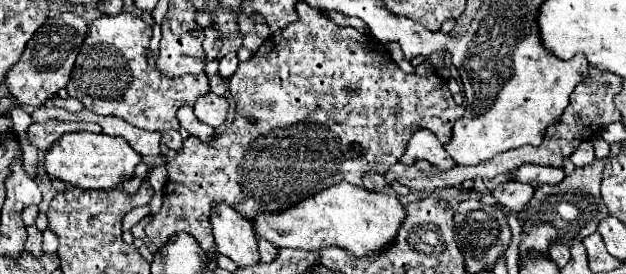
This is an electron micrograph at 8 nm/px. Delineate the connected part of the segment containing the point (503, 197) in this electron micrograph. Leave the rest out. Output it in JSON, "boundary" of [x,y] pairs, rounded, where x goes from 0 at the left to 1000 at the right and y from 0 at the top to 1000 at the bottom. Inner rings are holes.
{"boundary":[[[808,661],[799,668],[789,704],[786,704],[808,763],[815,763],[818,777],[827,777],[853,712],[853,682],[840,675],[840,668],[827,668],[827,661]]]}

